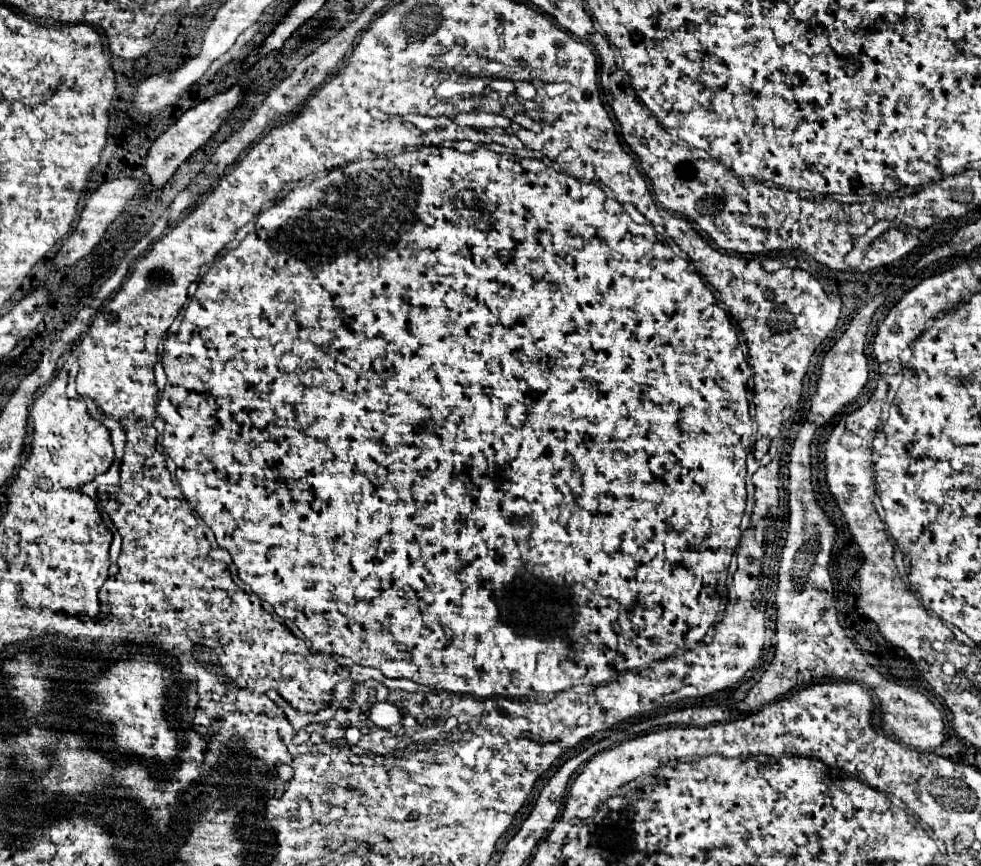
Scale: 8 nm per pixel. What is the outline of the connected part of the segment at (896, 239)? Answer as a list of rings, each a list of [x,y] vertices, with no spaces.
[[[889,228],[880,238],[871,242],[863,250],[863,260],[853,270],[867,272],[871,268],[885,267],[913,252],[919,245],[918,237]]]

